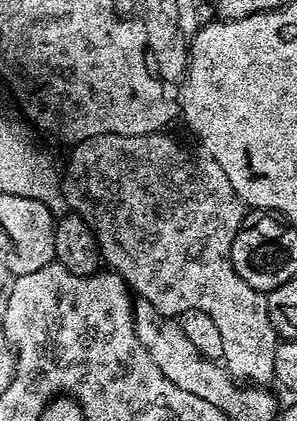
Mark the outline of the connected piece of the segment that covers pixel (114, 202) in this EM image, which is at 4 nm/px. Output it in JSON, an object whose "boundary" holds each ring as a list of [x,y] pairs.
{"boundary":[[[157,132],[155,134],[103,134],[102,136],[88,138],[85,142],[75,143],[75,145],[71,147],[71,150],[72,155],[70,155],[68,158],[68,171],[65,169],[62,174],[62,193],[64,195],[67,209],[71,211],[71,213],[79,216],[79,218],[81,218],[81,220],[83,220],[83,222],[86,223],[86,225],[88,225],[88,227],[90,227],[90,229],[94,232],[96,243],[100,249],[101,259],[103,259],[107,265],[108,262],[110,265],[112,265],[109,267],[111,267],[115,273],[119,274],[120,277],[123,278],[125,282],[127,282],[128,289],[132,291],[133,295],[142,297],[150,304],[154,304],[154,308],[158,312],[165,314],[167,318],[176,318],[179,315],[185,314],[187,310],[201,310],[202,312],[206,312],[206,316],[210,316],[210,320],[214,320],[214,324],[218,324],[218,332],[222,332],[222,344],[224,345],[224,357],[222,362],[223,365],[227,366],[228,371],[232,377],[244,384],[268,384],[268,381],[271,383],[275,375],[274,358],[276,347],[278,345],[278,335],[270,318],[270,312],[268,311],[268,300],[265,291],[250,288],[250,284],[246,284],[246,280],[242,280],[242,276],[238,276],[238,272],[232,263],[232,245],[234,244],[234,236],[238,232],[240,225],[244,222],[246,207],[244,203],[241,202],[240,197],[238,196],[238,192],[234,192],[234,188],[230,185],[230,179],[226,177],[226,172],[222,172],[221,166],[219,166],[215,160],[209,158],[208,155],[203,152],[197,152],[197,154],[195,154],[194,151],[187,150],[187,148],[184,147],[178,139],[171,138],[171,136],[168,135],[168,132]]]}

